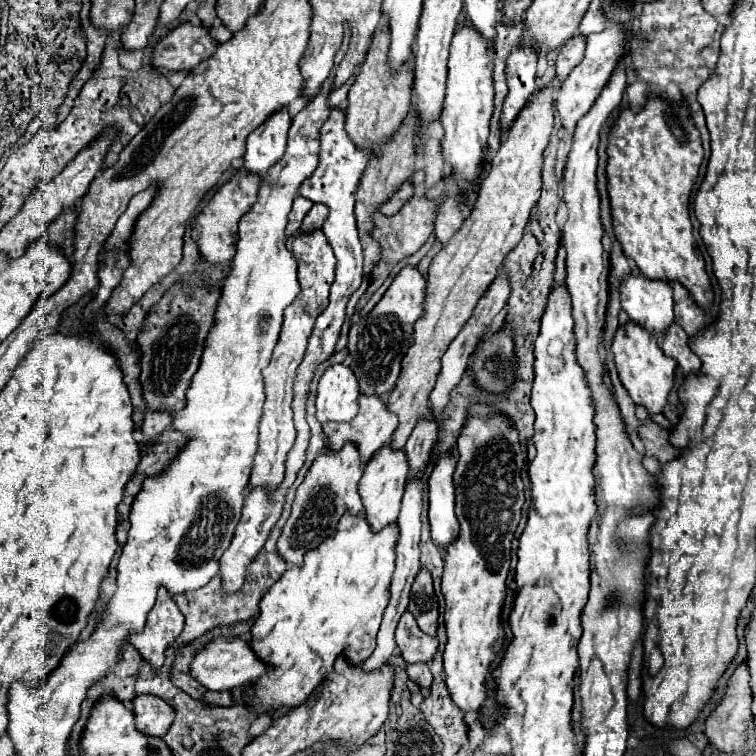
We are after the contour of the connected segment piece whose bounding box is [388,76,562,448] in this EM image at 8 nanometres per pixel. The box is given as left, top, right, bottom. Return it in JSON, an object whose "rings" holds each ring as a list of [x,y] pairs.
{"rings":[[[554,76],[554,80],[546,88],[536,90],[530,102],[520,110],[520,116],[500,140],[500,150],[490,164],[488,176],[480,184],[472,214],[430,264],[426,276],[424,316],[414,324],[414,344],[402,360],[400,378],[388,398],[388,408],[400,416],[400,424],[392,436],[394,448],[404,448],[418,418],[432,414],[428,394],[436,384],[442,354],[472,316],[476,302],[496,278],[498,266],[504,262],[506,254],[522,238],[530,210],[540,198],[544,150],[548,148],[550,134],[554,130],[554,92],[558,92],[560,86],[560,78]]]}

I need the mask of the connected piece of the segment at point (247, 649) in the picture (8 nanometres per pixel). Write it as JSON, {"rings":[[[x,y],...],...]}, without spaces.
{"rings":[[[224,636],[224,638],[216,638],[214,642],[210,642],[194,660],[192,660],[192,676],[206,686],[208,690],[232,690],[238,686],[246,686],[254,680],[258,680],[260,676],[264,676],[266,672],[270,672],[272,666],[262,662],[256,652],[252,652],[252,646],[238,638],[238,636]]]}

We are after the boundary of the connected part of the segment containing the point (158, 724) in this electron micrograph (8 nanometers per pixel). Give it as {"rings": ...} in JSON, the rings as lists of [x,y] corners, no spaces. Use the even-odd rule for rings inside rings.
{"rings":[[[142,694],[136,696],[132,704],[134,704],[132,712],[136,730],[144,732],[146,736],[158,736],[158,738],[162,738],[168,732],[174,720],[174,710],[162,698],[152,694]]]}

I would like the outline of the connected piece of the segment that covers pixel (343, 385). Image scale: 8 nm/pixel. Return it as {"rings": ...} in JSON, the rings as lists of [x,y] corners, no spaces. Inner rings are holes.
{"rings":[[[332,364],[324,370],[316,394],[316,418],[320,422],[350,422],[358,412],[360,386],[346,364]]]}

